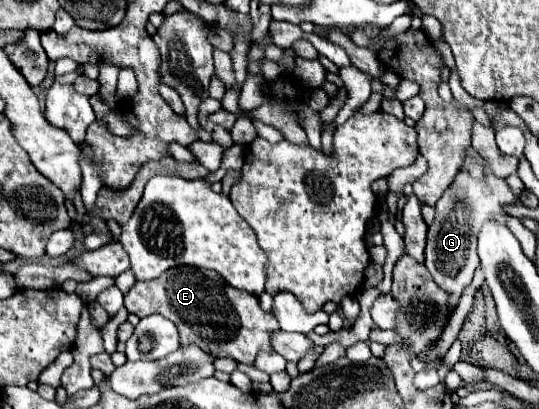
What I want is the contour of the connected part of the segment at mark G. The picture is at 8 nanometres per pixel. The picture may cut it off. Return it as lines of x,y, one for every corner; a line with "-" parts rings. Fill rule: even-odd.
466,163
462,165
458,179
454,179
454,187
442,195
436,207
436,219
428,227
428,243
426,243
426,267
434,281
450,293
450,309
454,311
458,305
458,297
466,285
470,285
472,275
478,267
478,255
476,255
476,235
480,231
480,225
486,219
498,219
500,223
506,221
506,213
502,211
504,203
514,203
518,197
512,195
508,185
494,177
486,169
484,181
474,181
470,175
466,175

